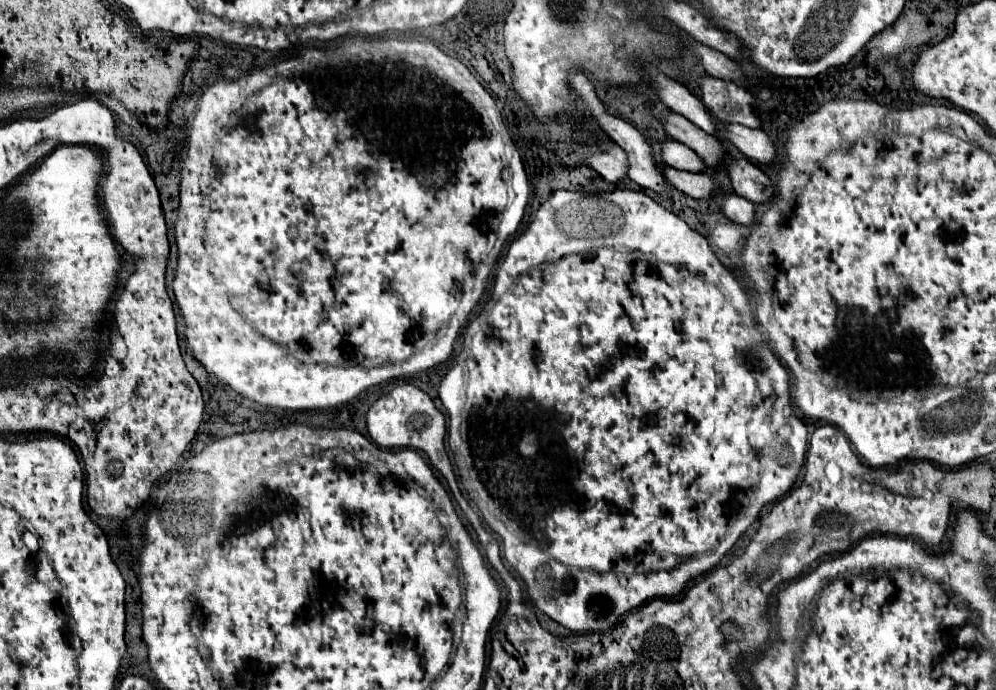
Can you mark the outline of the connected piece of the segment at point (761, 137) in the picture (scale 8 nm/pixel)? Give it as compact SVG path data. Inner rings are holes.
M727 124L727 128L723 128L723 138L727 142L731 142L733 146L737 146L747 158L759 160L763 164L767 164L775 158L775 148L773 148L771 140L759 128L753 130L753 128L741 126L741 124Z

